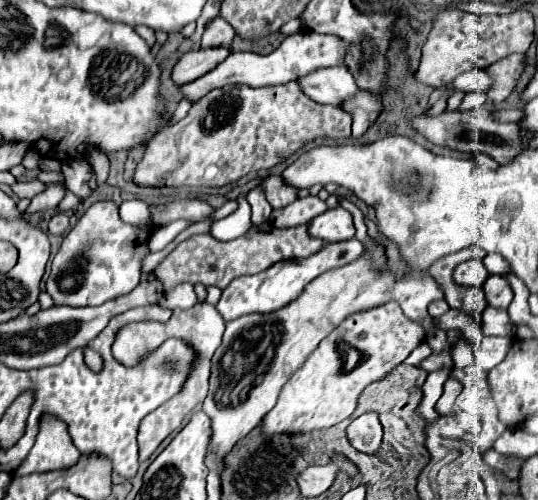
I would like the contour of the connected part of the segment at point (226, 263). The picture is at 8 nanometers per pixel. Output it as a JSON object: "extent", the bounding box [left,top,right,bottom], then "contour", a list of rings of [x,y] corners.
{"extent":[155,221,323,291],"contour":[[[265,221],[261,225],[253,225],[245,235],[233,241],[219,241],[213,235],[191,235],[165,257],[165,261],[155,269],[155,275],[163,281],[165,291],[183,281],[187,283],[199,281],[203,285],[215,285],[219,289],[225,289],[235,277],[255,275],[277,261],[309,257],[317,253],[321,247],[323,241],[311,239],[307,235],[307,225],[279,229],[271,221]]]}

